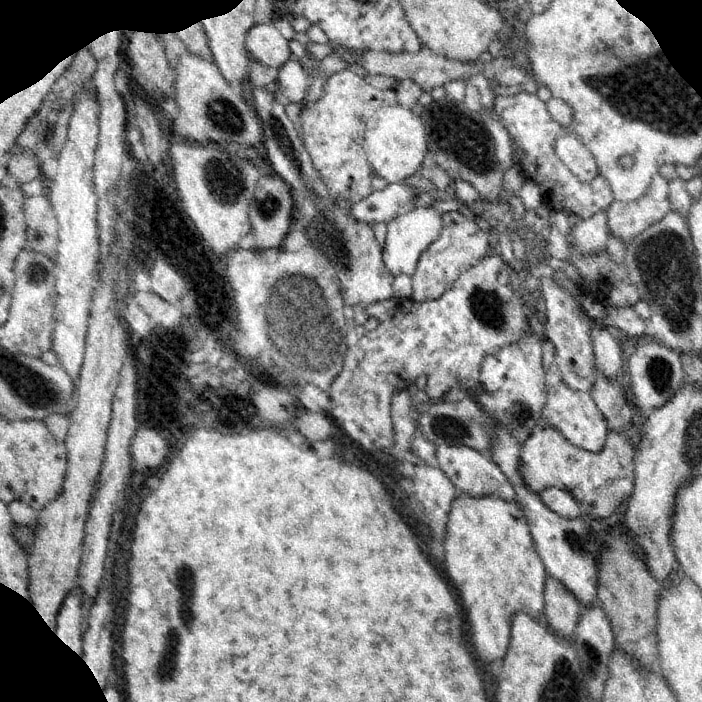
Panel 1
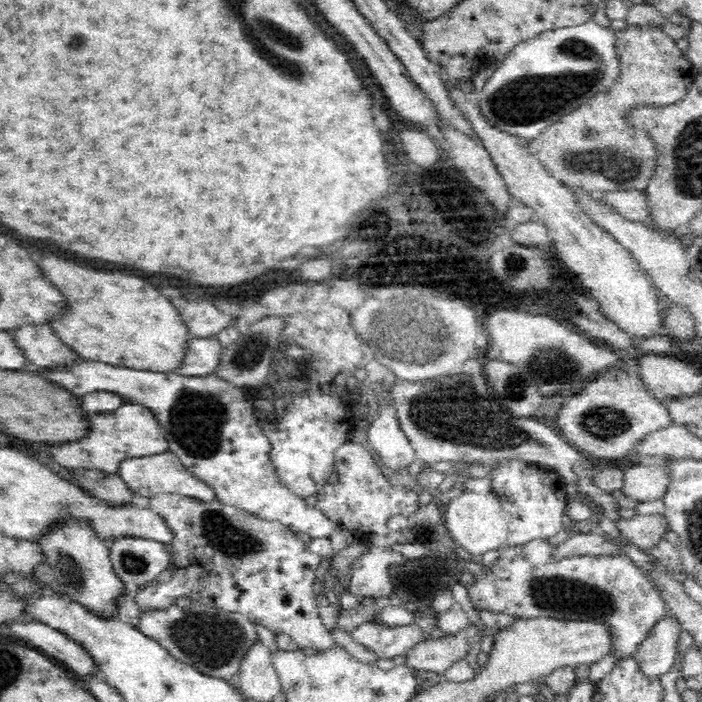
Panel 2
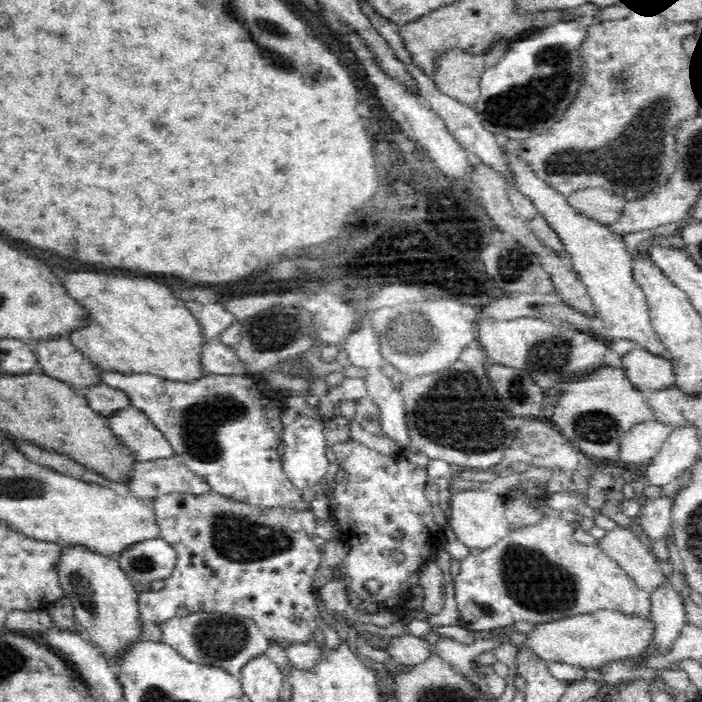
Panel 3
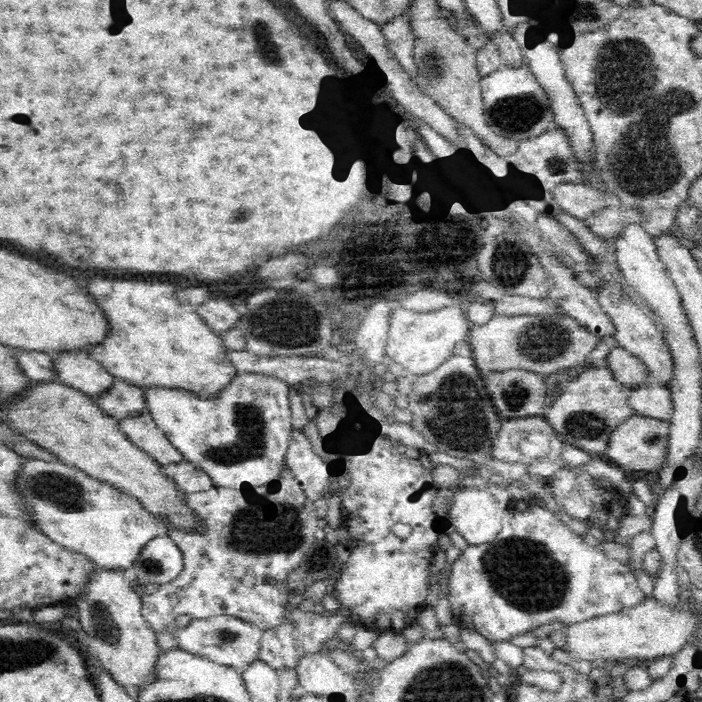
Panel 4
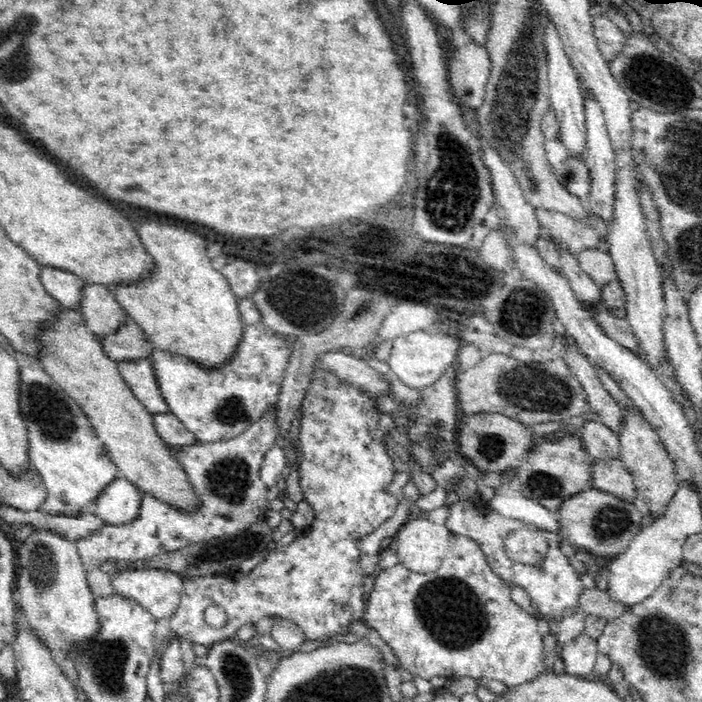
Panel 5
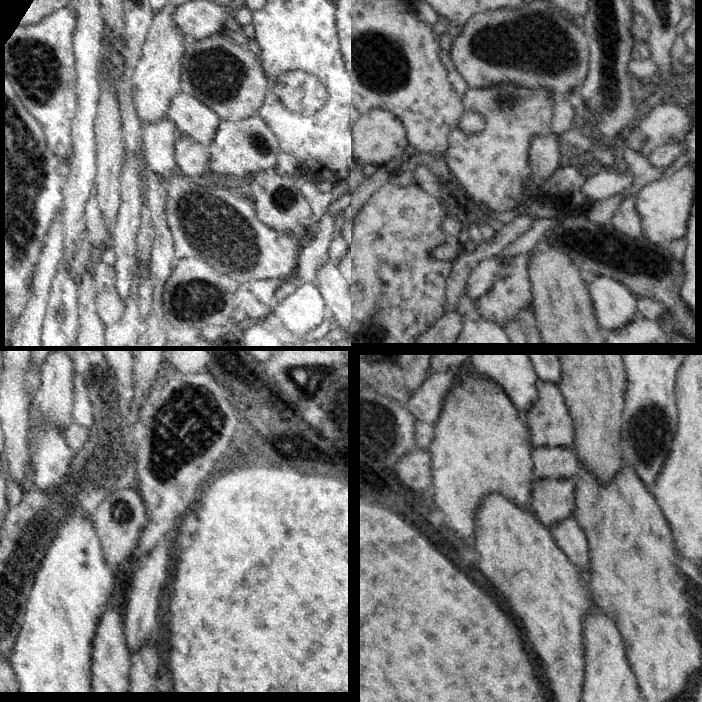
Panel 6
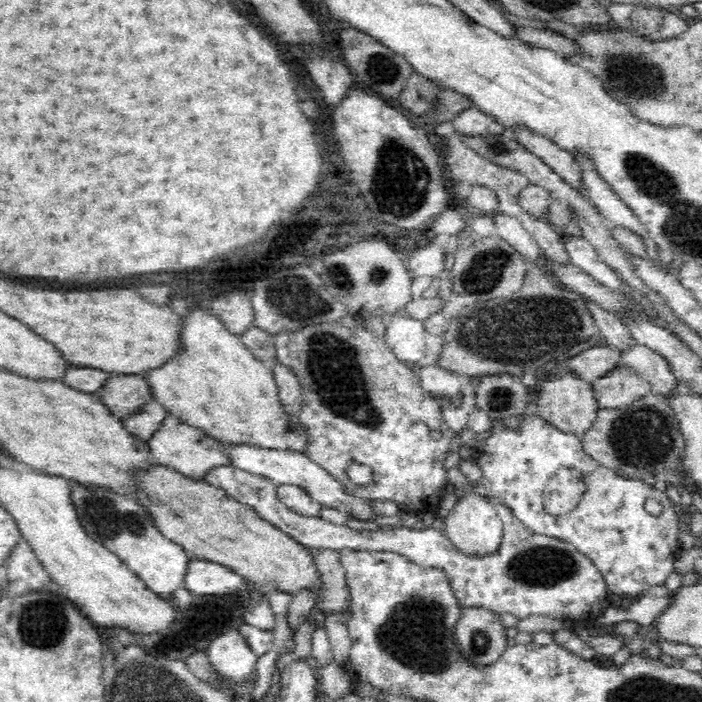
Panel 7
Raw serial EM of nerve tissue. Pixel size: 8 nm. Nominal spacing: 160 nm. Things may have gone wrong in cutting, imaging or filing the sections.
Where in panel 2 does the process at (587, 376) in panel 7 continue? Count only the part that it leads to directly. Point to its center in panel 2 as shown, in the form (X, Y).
(666, 378)

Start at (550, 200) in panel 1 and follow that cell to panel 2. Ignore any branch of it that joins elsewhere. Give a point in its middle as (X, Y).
(397, 641)

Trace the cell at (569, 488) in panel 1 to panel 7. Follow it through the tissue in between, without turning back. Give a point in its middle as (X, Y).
(188, 450)

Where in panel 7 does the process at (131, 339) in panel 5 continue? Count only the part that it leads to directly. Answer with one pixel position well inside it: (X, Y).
(152, 417)

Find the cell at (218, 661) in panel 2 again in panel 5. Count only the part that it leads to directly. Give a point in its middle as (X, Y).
(160, 593)

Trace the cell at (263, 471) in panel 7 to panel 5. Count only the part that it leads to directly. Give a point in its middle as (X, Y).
(216, 407)

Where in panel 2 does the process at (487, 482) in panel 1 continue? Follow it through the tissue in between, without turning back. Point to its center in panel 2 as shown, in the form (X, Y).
(205, 355)

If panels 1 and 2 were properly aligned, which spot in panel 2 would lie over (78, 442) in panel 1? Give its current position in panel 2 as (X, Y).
(470, 89)

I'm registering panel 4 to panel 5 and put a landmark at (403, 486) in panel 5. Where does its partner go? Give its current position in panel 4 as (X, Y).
(440, 465)

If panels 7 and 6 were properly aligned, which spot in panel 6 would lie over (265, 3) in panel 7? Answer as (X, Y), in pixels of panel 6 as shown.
(155, 643)

